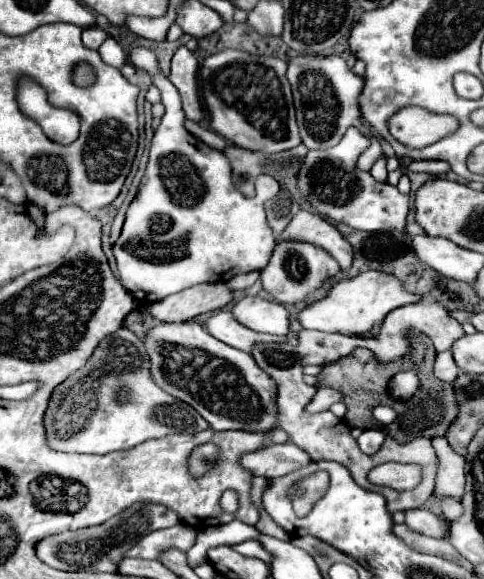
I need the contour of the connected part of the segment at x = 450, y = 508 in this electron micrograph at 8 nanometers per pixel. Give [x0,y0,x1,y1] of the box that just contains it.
[441,497,461,521]

